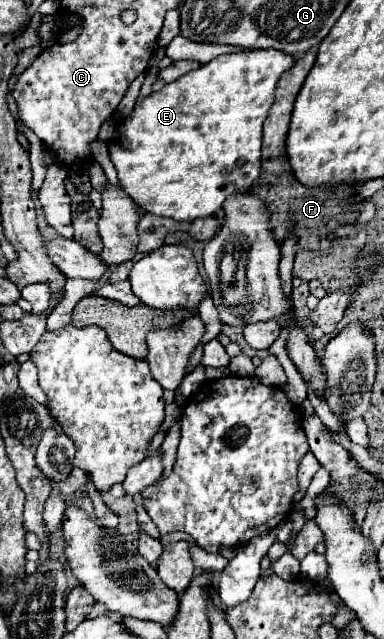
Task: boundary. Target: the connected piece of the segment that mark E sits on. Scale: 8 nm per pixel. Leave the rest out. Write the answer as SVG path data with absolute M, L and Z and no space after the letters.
M276 48L222 54L144 98L120 122L108 144L110 160L118 170L118 180L126 194L150 214L168 216L176 222L192 222L212 216L234 192L248 192L260 176L262 124L274 104L274 88L294 62L294 56Z

